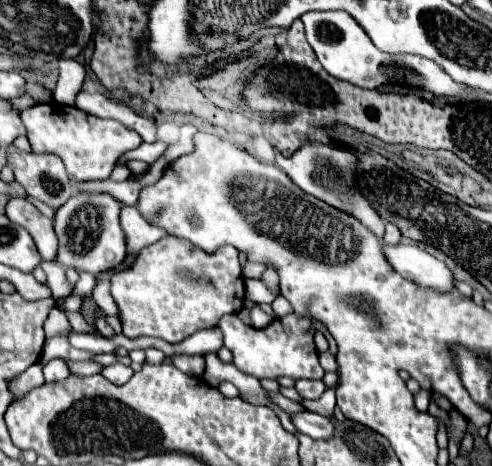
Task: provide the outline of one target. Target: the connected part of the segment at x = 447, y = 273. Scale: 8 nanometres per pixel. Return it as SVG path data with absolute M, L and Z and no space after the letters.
M397 244L397 246L383 246L389 264L407 280L415 282L419 288L429 288L437 292L451 292L455 290L455 276L453 272L429 252L411 246L411 244Z

